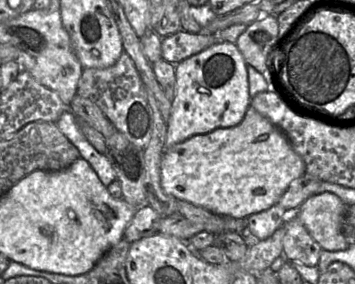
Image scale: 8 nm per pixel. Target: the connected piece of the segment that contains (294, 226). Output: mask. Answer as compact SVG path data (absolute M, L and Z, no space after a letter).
M287 210L282 226L285 231L283 255L286 259L306 266L317 266L322 248L297 218L296 210Z

